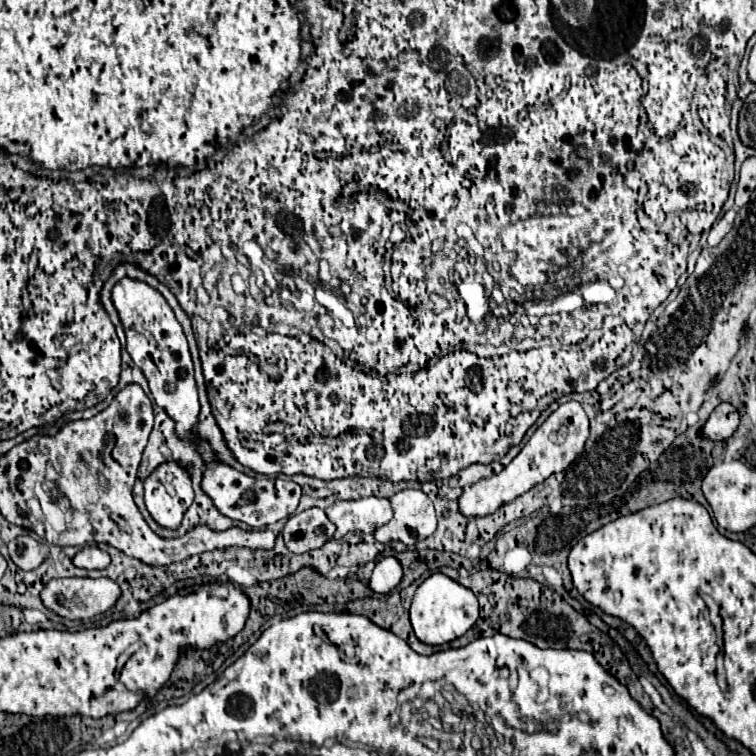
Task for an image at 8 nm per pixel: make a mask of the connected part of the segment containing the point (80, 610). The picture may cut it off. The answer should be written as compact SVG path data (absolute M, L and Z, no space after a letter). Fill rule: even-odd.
M62 578L46 584L42 602L58 616L84 620L110 610L120 594L118 584L110 578Z

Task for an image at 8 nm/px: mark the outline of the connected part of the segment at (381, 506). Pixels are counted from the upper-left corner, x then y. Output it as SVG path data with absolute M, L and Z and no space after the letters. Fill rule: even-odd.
M358 498L358 500L336 500L326 508L326 514L336 524L334 538L342 538L346 532L362 532L372 534L378 524L386 524L390 520L390 502L386 498Z

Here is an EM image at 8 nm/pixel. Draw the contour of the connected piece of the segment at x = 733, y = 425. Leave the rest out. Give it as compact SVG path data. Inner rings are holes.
M722 402L720 406L716 406L712 416L708 418L708 422L704 426L704 436L710 440L718 440L718 442L726 440L736 432L738 422L740 422L738 410L732 404Z

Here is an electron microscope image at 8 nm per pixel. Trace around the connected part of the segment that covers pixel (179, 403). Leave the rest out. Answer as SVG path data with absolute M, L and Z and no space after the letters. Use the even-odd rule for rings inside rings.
M122 278L114 284L110 296L124 326L126 350L134 364L144 372L156 404L174 416L174 422L178 424L178 436L190 438L190 430L198 424L200 404L194 382L194 366L180 322L176 320L166 298L142 280Z

